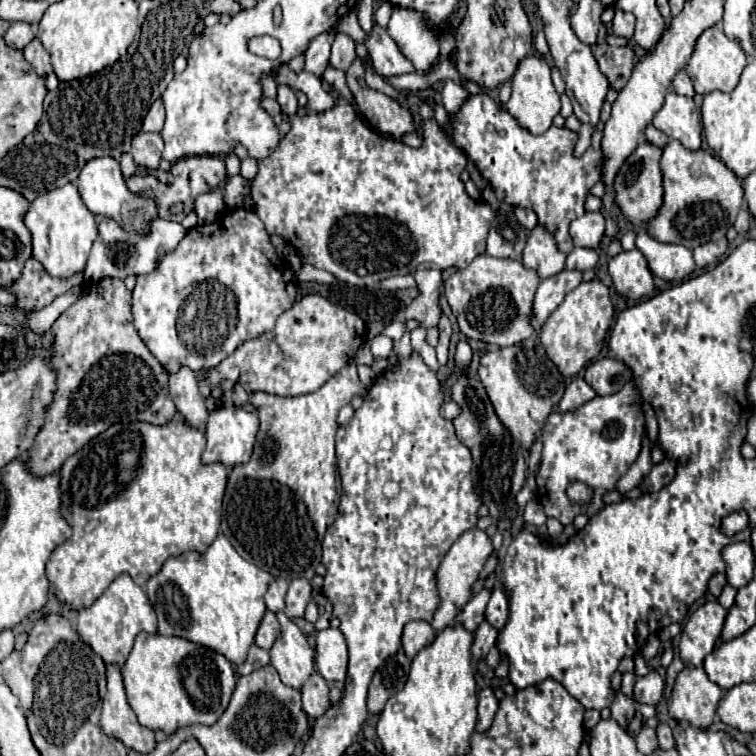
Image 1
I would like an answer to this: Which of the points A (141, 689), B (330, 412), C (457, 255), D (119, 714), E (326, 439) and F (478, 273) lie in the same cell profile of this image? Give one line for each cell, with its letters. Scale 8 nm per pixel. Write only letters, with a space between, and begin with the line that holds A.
A
B E
C
D
F

